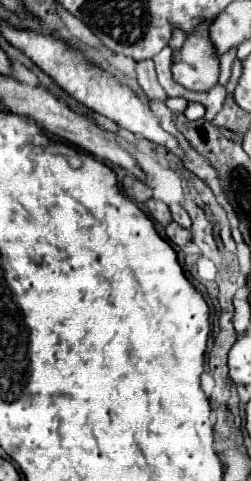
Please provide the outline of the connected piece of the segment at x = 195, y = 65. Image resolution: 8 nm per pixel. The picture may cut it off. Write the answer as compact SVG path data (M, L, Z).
M207 23L187 33L181 49L173 51L173 79L193 91L209 91L219 79L219 59L211 43Z

